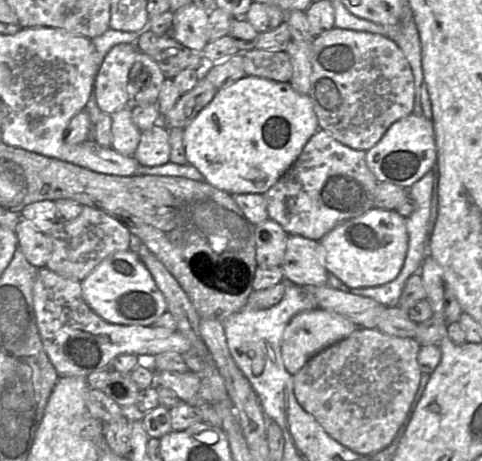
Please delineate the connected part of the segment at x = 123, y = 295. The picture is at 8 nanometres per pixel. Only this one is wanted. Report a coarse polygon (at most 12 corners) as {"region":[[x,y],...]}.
{"region":[[130,250],[81,281],[113,324],[152,326],[166,300]]}

